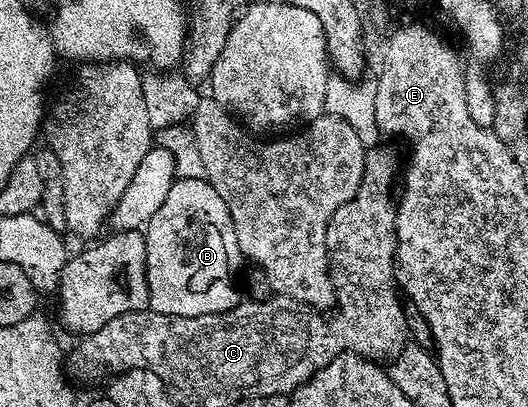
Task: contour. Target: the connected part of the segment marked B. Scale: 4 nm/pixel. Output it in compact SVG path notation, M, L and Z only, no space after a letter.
M177 177L166 200L146 225L144 243L148 305L154 312L170 316L206 316L226 312L241 302L241 283L232 279L242 263L238 236L234 236L234 220L226 208L226 200L222 200L222 196L218 196L216 189L203 177Z

